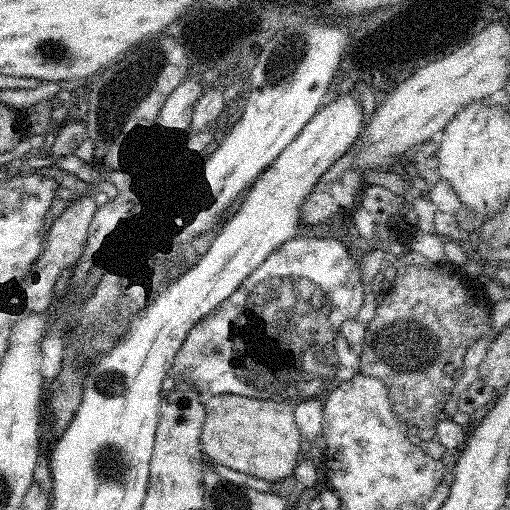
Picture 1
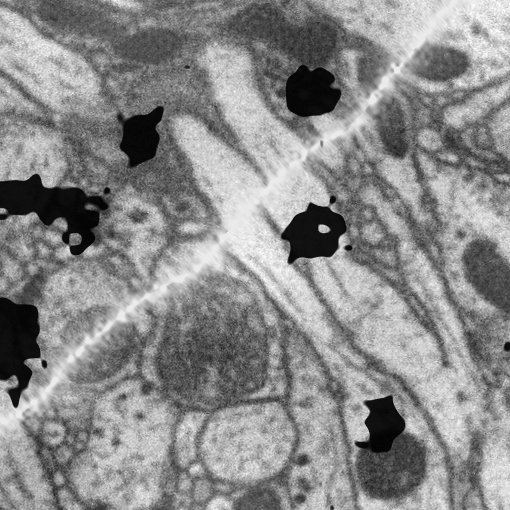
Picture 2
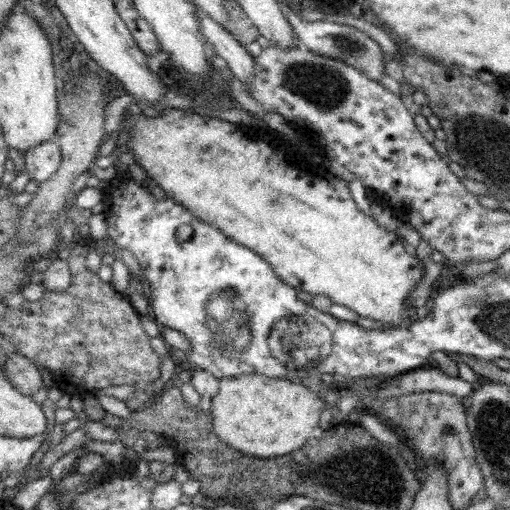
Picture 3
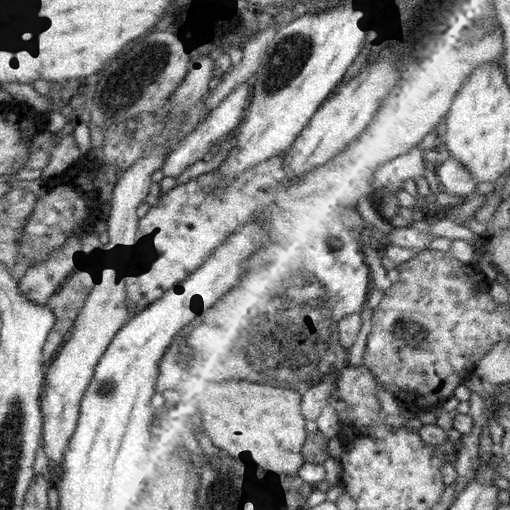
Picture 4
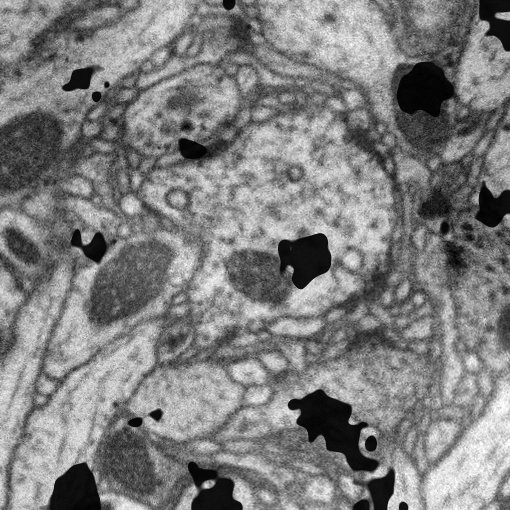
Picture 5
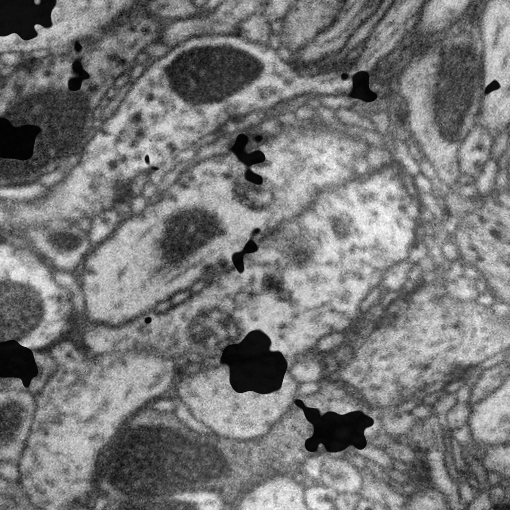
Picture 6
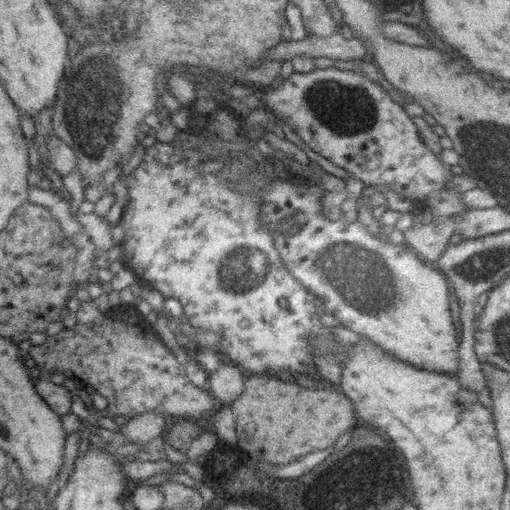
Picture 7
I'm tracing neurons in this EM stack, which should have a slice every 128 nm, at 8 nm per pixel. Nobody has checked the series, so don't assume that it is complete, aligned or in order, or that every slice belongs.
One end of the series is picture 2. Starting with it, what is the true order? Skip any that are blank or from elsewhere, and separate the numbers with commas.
2, 1, 4, 3, 6, 7, 5

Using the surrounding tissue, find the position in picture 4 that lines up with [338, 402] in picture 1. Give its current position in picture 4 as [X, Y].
[343, 394]

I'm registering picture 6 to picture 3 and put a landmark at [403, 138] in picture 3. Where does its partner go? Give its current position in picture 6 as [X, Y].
[125, 121]

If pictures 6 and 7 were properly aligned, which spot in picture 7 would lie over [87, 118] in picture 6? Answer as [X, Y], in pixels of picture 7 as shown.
[464, 148]

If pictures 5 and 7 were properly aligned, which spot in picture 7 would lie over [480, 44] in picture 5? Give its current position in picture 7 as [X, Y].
[38, 18]

